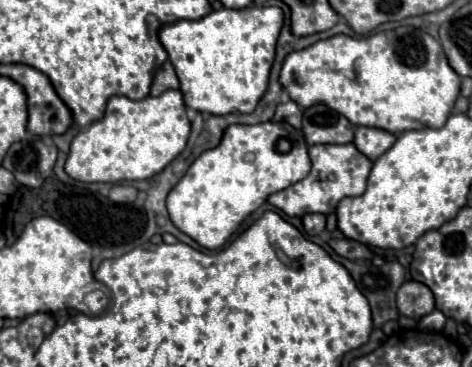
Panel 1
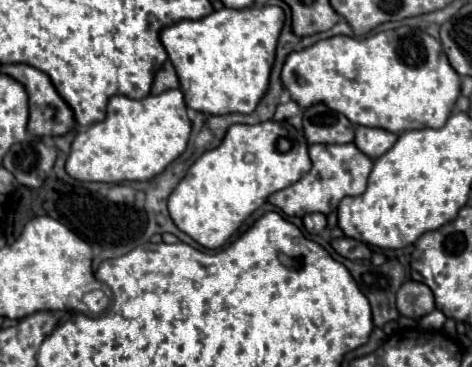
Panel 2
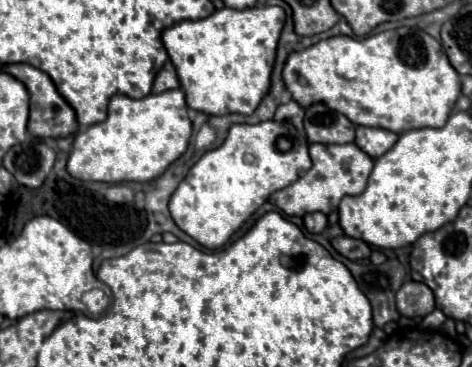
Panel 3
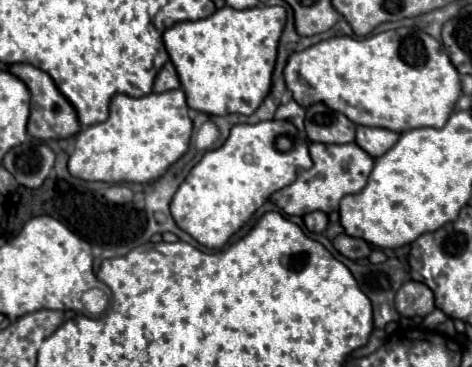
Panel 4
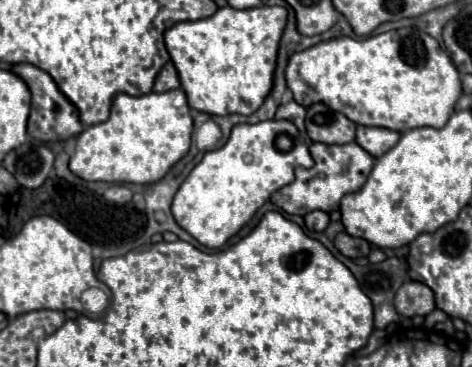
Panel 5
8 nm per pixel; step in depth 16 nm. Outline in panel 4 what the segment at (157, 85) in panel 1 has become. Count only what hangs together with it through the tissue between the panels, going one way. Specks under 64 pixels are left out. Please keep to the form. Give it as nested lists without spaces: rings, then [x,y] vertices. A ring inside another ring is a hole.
[[[166,62],[164,68],[158,72],[156,80],[154,80],[154,92],[166,92],[166,90],[174,90],[174,88],[180,88],[180,82],[178,82],[178,74],[176,74],[176,68],[172,62]]]

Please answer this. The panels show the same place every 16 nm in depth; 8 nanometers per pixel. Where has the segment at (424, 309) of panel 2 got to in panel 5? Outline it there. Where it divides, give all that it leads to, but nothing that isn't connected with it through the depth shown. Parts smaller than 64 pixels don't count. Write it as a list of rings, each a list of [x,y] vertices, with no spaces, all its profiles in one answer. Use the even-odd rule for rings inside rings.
[[[408,280],[396,292],[394,306],[396,306],[398,314],[408,316],[408,318],[426,316],[436,308],[434,306],[434,292],[426,284]]]

